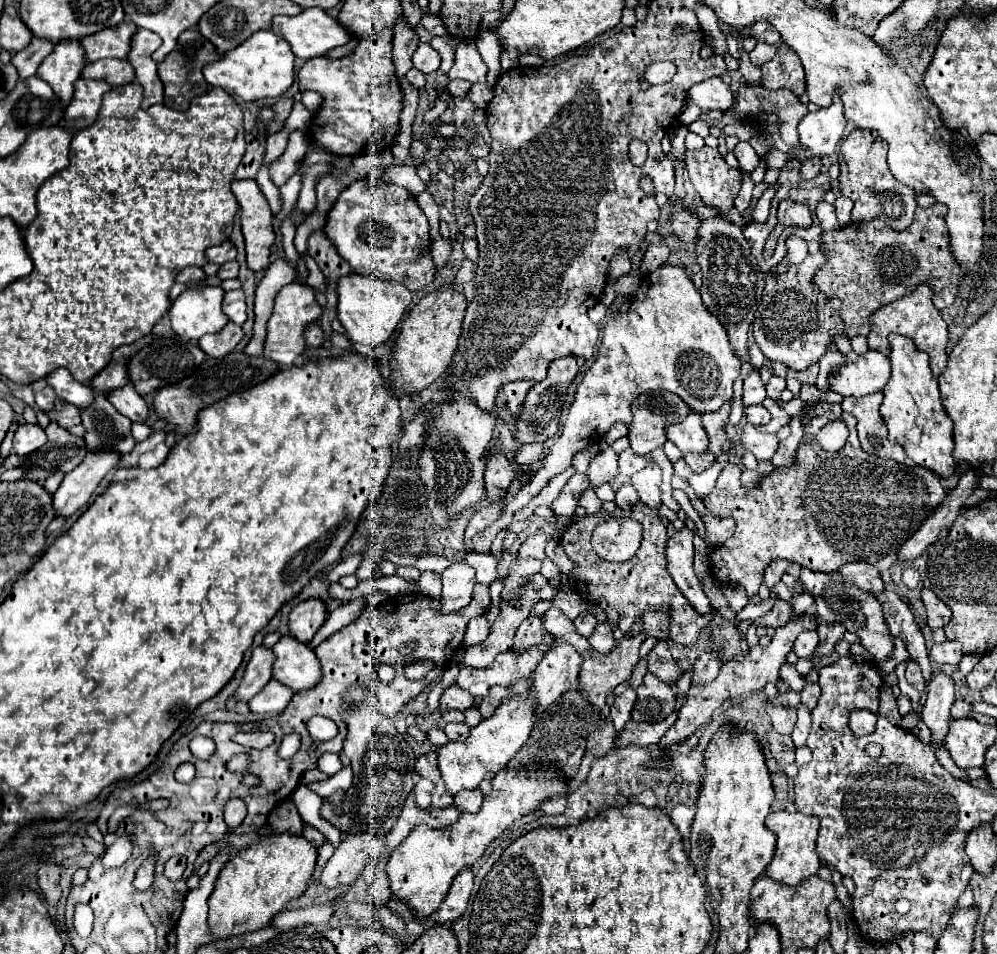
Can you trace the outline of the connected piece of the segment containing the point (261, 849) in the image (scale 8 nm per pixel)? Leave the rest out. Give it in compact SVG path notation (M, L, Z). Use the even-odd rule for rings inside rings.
M291 832L269 834L263 838L257 838L247 848L235 852L231 856L231 860L227 860L225 866L221 868L221 872L215 880L213 894L209 896L209 926L211 926L213 936L215 938L229 938L229 936L237 936L237 934L265 928L269 924L269 920L285 908L285 904L289 900L293 900L305 892L305 888L315 872L315 862L317 862L315 844L311 840L307 840L305 836L297 836Z

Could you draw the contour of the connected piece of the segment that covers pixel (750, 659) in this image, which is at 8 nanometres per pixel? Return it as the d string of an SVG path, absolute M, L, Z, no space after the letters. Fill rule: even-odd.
M797 614L793 616L785 626L779 626L775 628L775 636L771 638L771 644L769 646L755 646L755 648L749 648L745 654L739 654L735 662L725 662L721 666L721 672L719 676L709 682L707 686L691 686L687 696L683 698L683 704L677 712L677 720L675 724L669 728L669 732L665 734L665 740L659 742L661 748L669 748L673 742L679 742L679 740L685 740L687 736L691 736L703 722L709 722L713 712L729 698L733 696L745 696L753 690L761 690L767 682L775 682L779 680L779 666L785 662L787 654L793 650L793 642L797 638L799 632L803 630L815 630L819 626L819 620L811 614Z

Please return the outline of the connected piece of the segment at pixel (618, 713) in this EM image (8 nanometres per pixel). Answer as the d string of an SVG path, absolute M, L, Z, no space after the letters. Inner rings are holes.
M627 688L623 694L615 696L615 702L613 702L613 706L611 706L611 712L609 712L609 714L611 714L613 726L617 728L617 732L619 732L619 730L623 730L625 722L631 718L631 708L633 708L635 700L637 700L637 694L635 694L635 690L633 690L633 688Z

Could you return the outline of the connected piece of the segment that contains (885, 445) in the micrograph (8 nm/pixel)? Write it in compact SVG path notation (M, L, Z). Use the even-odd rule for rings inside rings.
M873 392L861 398L845 398L841 402L841 408L857 418L859 440L865 452L903 462L905 458L903 448L895 442L889 442L887 438L887 426L879 412L881 400L883 400L883 392Z

